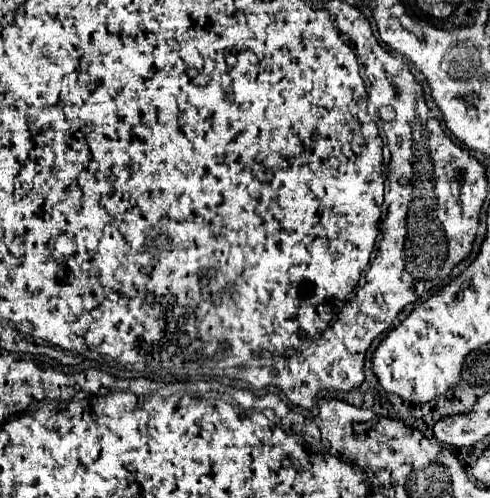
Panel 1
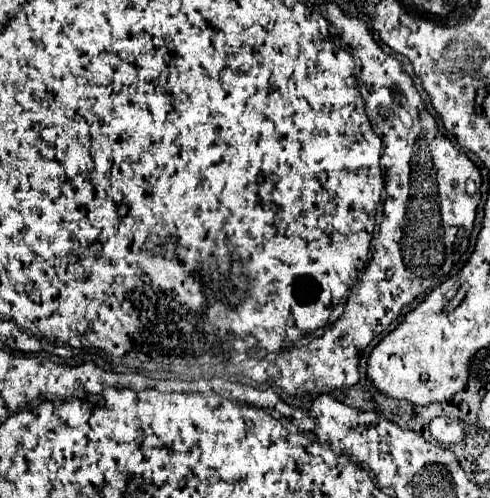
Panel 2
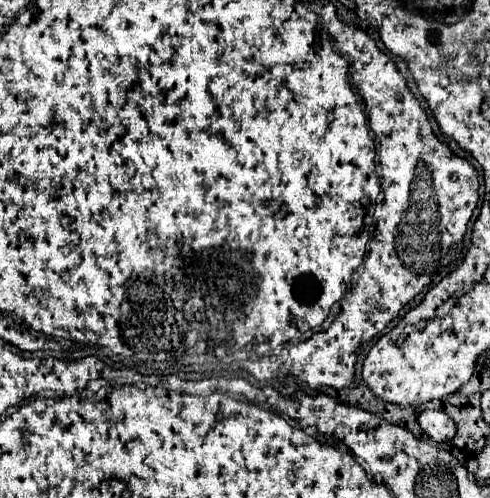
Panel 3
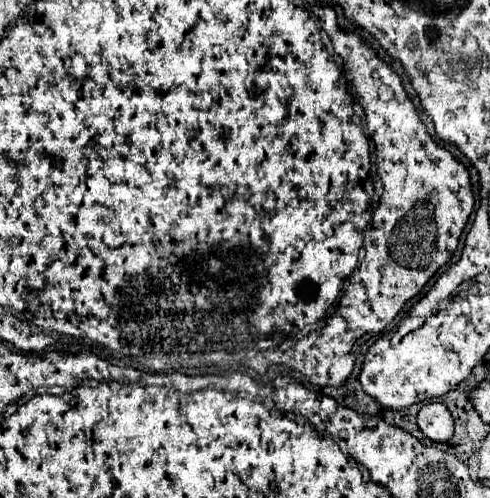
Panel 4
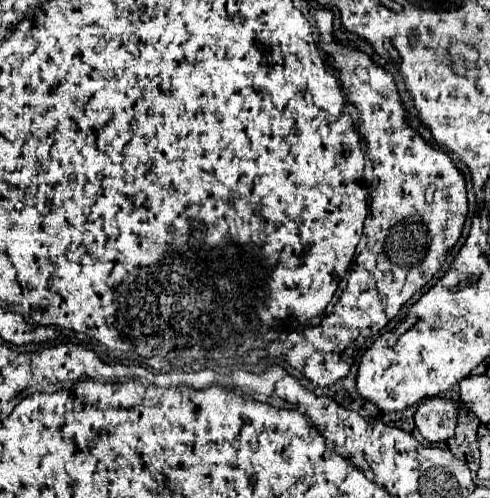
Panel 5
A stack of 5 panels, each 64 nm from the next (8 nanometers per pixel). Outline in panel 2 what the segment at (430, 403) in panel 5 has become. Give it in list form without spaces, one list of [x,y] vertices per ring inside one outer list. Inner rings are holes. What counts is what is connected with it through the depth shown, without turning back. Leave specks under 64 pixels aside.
[[[438,416],[430,420],[428,428],[430,428],[432,438],[444,446],[458,442],[464,436],[464,424],[460,420],[450,420],[446,416]]]

